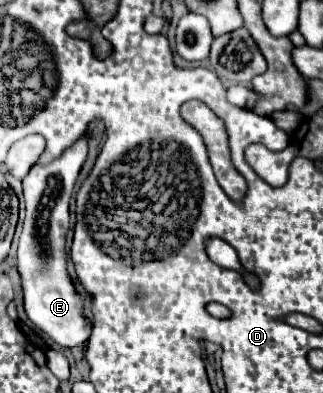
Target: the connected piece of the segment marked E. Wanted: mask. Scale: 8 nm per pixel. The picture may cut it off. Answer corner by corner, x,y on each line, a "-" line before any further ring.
82,134
72,146
66,148
56,160
48,164
36,164
22,180
26,218
18,242
18,272
24,290
24,308
28,318
46,332
58,346
74,348
90,338
92,324
82,314
80,294
74,290
66,272
66,232
70,222
70,194
78,172
88,154
88,134

